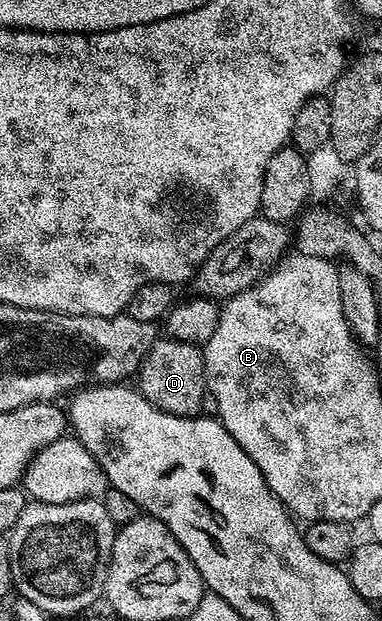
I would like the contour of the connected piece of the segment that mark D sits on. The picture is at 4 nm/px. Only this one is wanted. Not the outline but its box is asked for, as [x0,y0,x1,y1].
[135,336,207,418]

